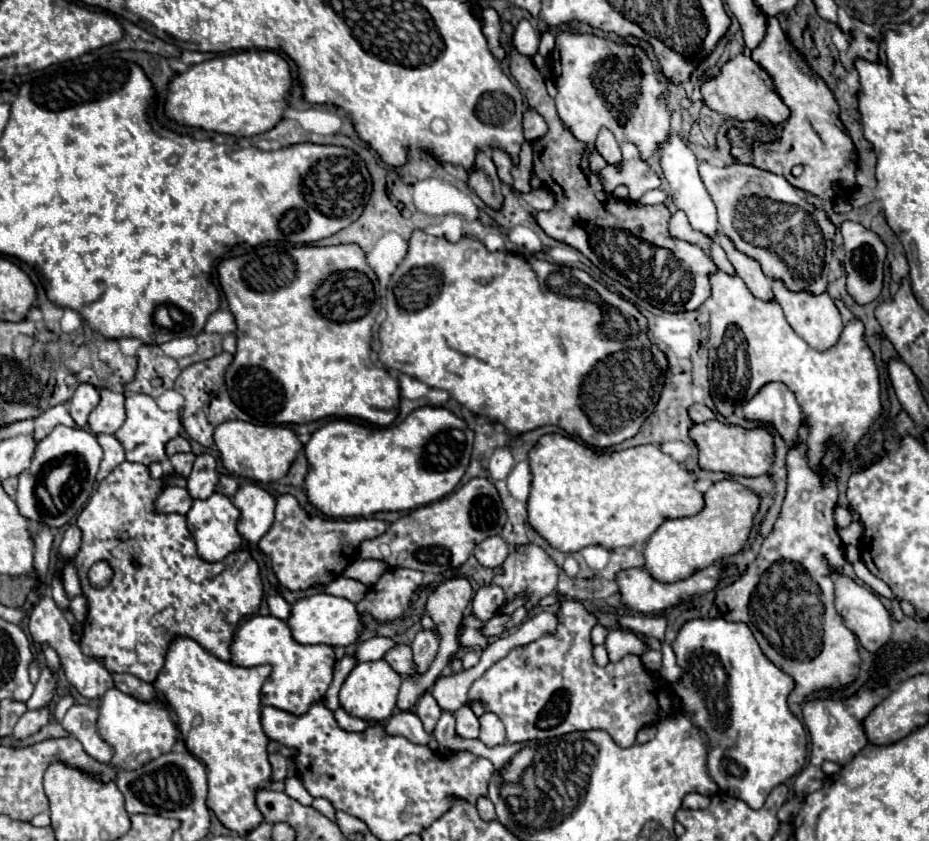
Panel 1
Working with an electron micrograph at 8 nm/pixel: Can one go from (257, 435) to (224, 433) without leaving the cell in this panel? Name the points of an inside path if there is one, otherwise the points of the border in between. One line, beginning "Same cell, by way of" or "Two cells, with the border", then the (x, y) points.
Same cell, by way of (234, 427)

